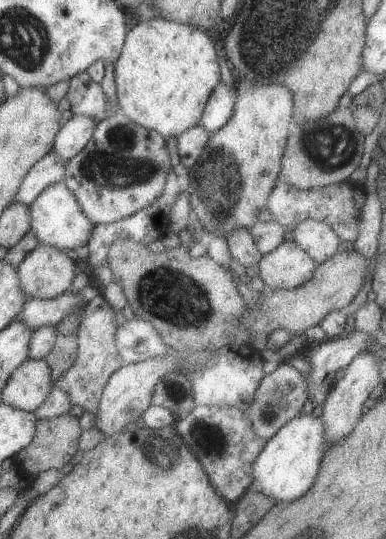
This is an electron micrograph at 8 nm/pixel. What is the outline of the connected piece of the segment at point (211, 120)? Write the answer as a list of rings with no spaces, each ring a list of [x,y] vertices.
[[[217,83],[205,103],[203,114],[197,125],[201,125],[210,133],[220,129],[233,114],[235,88],[235,84],[227,86]]]

